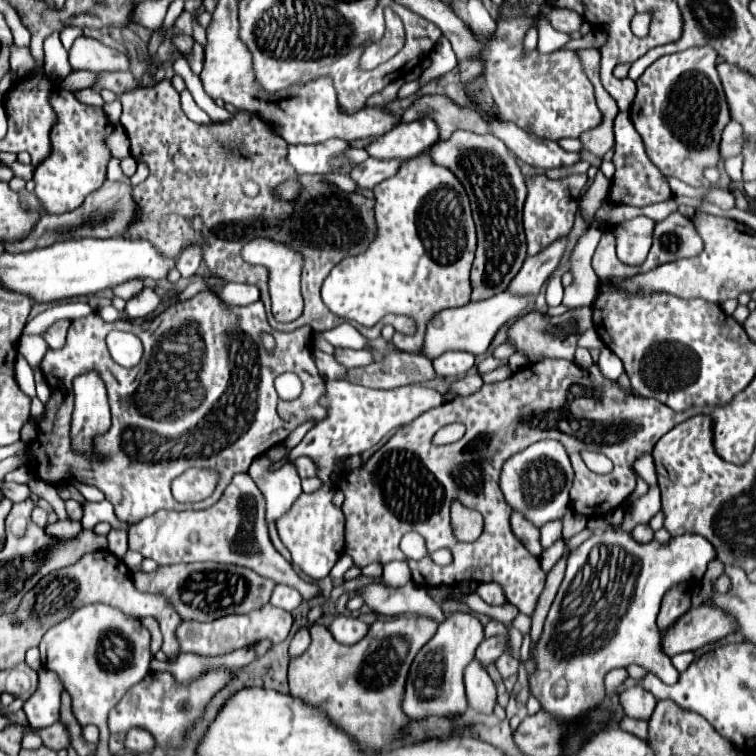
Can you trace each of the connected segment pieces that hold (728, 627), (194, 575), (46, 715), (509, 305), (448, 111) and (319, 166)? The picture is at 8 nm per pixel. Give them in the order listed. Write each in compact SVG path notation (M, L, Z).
M705 603L699 607L691 607L685 617L679 617L679 621L671 625L671 629L665 629L661 633L663 651L669 653L669 657L685 651L695 651L703 645L719 641L733 631L733 619L721 609Z
M187 563L187 565L171 565L157 567L153 573L137 571L133 573L133 583L141 593L155 593L167 597L171 607L187 621L215 621L223 615L231 613L249 613L253 609L261 609L275 587L271 579L259 577L255 571L227 565L227 563Z
M39 669L39 687L33 697L25 703L29 725L35 729L49 727L59 721L59 701L63 685L59 677L49 669Z
M503 291L483 301L471 301L463 307L443 309L441 313L435 313L431 323L427 323L427 333L425 333L425 343L421 353L431 361L447 351L469 351L473 355L481 355L491 345L491 339L495 337L499 327L509 319L517 319L519 315L523 315L527 305L531 305L531 299L517 297L511 295L509 291Z
M423 95L411 103L409 109L403 111L401 121L409 123L421 117L431 117L439 125L439 139L449 139L457 129L473 131L479 135L489 133L489 127L479 117L477 111L469 111L463 107L457 107L453 101L449 101L445 95Z
M331 139L317 145L289 145L287 161L295 169L295 173L301 175L329 173L329 159L343 153L347 147L349 143L343 139Z

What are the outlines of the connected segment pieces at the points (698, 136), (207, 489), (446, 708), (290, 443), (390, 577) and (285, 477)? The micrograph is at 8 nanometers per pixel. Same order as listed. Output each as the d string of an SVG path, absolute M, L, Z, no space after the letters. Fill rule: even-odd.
M709 45L657 59L635 81L637 95L629 109L651 163L663 175L677 177L691 187L709 187L703 169L717 165L721 133L729 123L729 107L715 65L717 53Z
M187 469L173 481L173 497L179 503L193 503L207 499L217 483L217 475L207 469Z
M455 611L447 615L447 621L443 621L437 629L437 633L429 639L429 643L417 653L411 673L407 677L407 689L405 689L405 699L403 699L403 711L409 717L447 717L447 713L465 713L467 711L467 697L465 697L465 687L463 687L463 669L473 661L475 649L483 641L483 625L481 621L469 613L469 611Z
M310 420L296 428L291 433L291 435L289 435L289 437L284 442L288 452L292 450L295 446L297 446L302 441L306 433L312 428L311 422L314 423L315 426L315 422L313 420Z
M393 561L393 563L387 563L383 567L383 581L391 587L401 587L405 585L407 581L411 579L411 573L409 573L409 567L401 561Z
M261 455L249 467L251 479L263 491L267 499L267 521L277 521L301 495L301 479L295 473L295 465L285 461L281 467L269 471L269 461Z

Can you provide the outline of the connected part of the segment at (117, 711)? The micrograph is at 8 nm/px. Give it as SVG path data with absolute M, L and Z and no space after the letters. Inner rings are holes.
M155 671L153 675L149 673L139 685L133 685L121 699L115 709L109 713L109 729L111 733L125 733L131 727L143 727L147 729L157 745L161 747L179 747L181 737L185 735L185 729L201 715L207 699L211 699L229 679L233 677L231 671L207 671L201 675L197 681L189 685L181 685L173 679L171 673L161 673Z

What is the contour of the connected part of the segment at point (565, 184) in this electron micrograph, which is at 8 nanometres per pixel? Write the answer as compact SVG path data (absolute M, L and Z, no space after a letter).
M533 175L527 179L529 195L525 201L523 225L525 225L525 235L527 235L527 245L531 255L551 245L551 241L559 241L559 237L569 235L569 231L573 229L573 219L585 183L587 183L587 175L569 175L561 179L549 179L547 175Z

